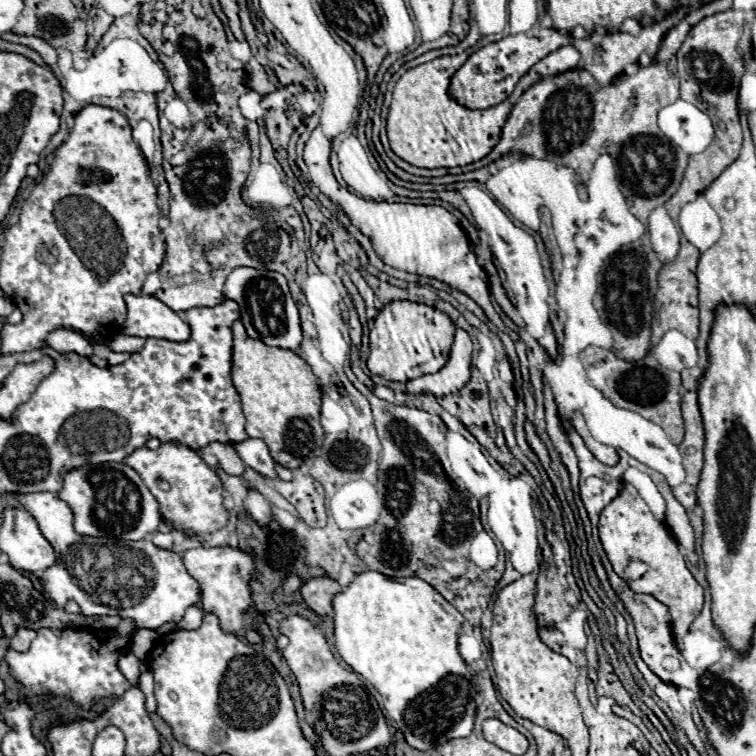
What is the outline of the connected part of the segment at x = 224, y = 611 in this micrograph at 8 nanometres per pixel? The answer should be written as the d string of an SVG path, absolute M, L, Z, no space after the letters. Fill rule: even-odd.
M198 547L198 549L190 549L182 555L182 561L188 569L188 573L200 583L202 587L202 607L208 613L216 613L218 619L220 617L232 617L238 619L242 617L242 613L252 605L252 593L248 587L248 581L252 577L254 571L254 561L252 557L248 557L248 553L240 551L240 549L232 549L232 547ZM216 589L222 589L220 599L216 603Z

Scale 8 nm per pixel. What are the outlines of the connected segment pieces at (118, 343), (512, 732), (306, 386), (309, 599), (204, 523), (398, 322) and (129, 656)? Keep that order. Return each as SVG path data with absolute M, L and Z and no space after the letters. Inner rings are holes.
M118 335L110 341L110 349L114 351L126 351L126 353L134 353L136 349L142 349L144 339L142 337L132 337L132 335Z
M496 719L484 721L483 733L487 741L502 750L512 752L512 755L524 755L528 751L528 739L520 731L504 725L502 721L496 721Z
M240 321L232 325L234 331L234 365L232 379L242 397L248 437L260 437L276 463L296 469L306 457L318 453L324 441L320 425L322 391L310 365L290 349L268 347L258 339L246 335Z
M326 575L310 579L300 587L300 593L302 593L306 605L312 611L316 611L318 615L332 615L332 597L340 591L342 591L342 587Z
M162 443L156 451L142 447L136 449L132 455L124 459L126 465L130 465L134 471L140 473L144 485L150 489L150 493L156 497L160 505L162 519L170 521L176 531L180 531L184 537L192 535L204 535L214 533L222 529L228 523L228 511L224 507L224 487L220 477L212 467L208 467L198 451L182 445L182 443ZM162 477L170 483L168 491L162 491L156 485L156 479Z
M392 301L380 309L374 327L370 329L368 369L382 379L400 383L428 373L438 373L448 361L454 333L456 325L438 309L414 301Z
M126 653L126 663L118 663L120 671L124 673L124 677L132 683L138 685L138 677L140 677L140 659L134 653Z

